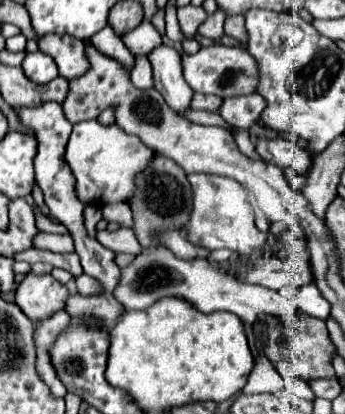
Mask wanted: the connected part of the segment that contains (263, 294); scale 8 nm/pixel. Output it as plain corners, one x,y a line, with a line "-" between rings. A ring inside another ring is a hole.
158,247
142,251
128,267
122,269
122,281
114,291
116,299
126,307
132,309
146,309
162,297
184,297
190,301
198,311
212,313
212,311
230,311
238,315
242,321
252,323
258,315
272,315
280,319
284,325
296,325
296,307
290,299
278,295
278,291
242,283
234,277
228,277
208,259
178,259
170,249

